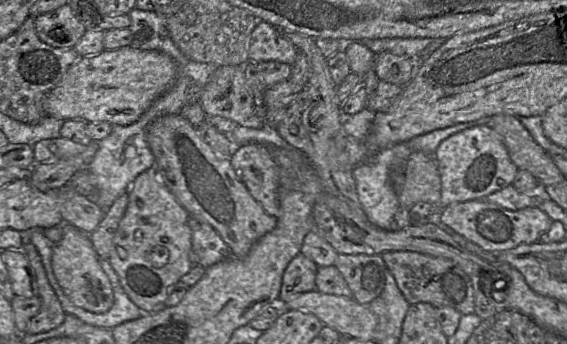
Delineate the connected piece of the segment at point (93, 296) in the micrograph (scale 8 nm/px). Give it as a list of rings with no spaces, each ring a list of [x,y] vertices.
[[[64,223],[63,236],[53,246],[52,268],[59,285],[75,306],[93,313],[105,313],[113,306],[114,294],[89,235]]]

